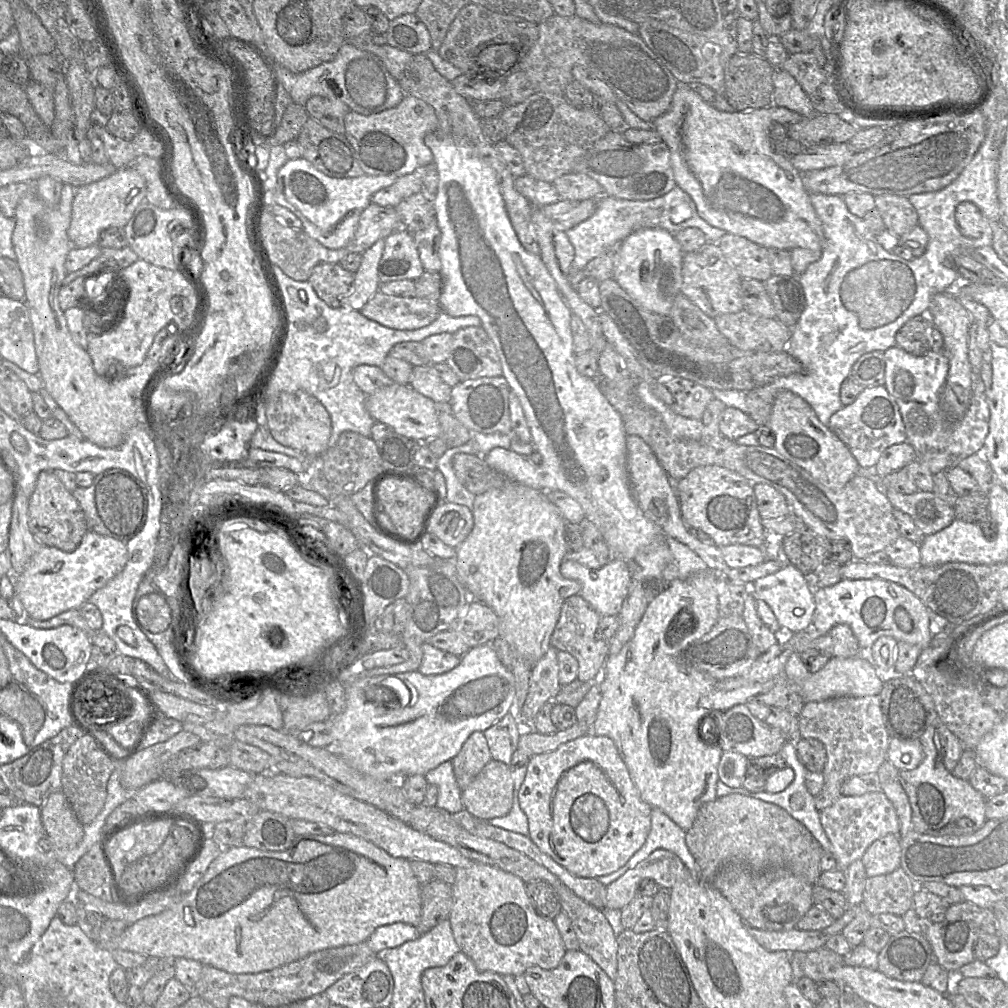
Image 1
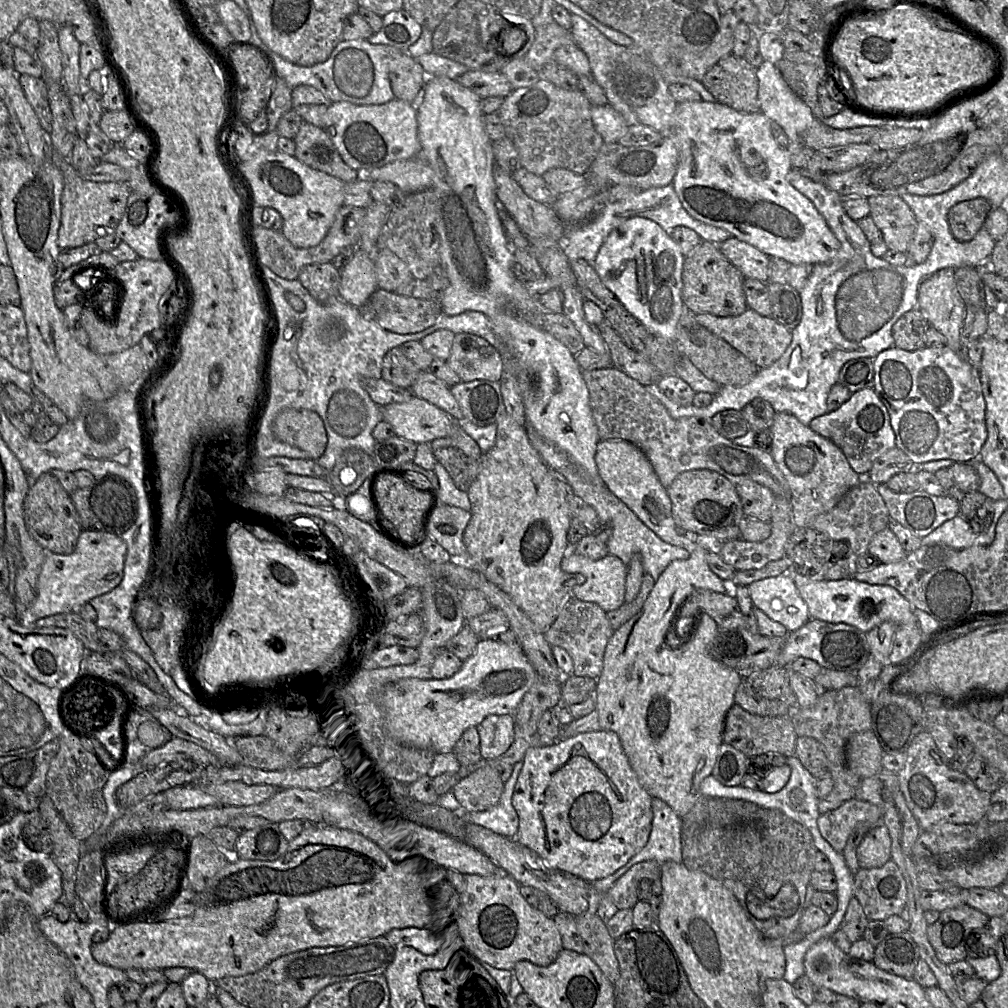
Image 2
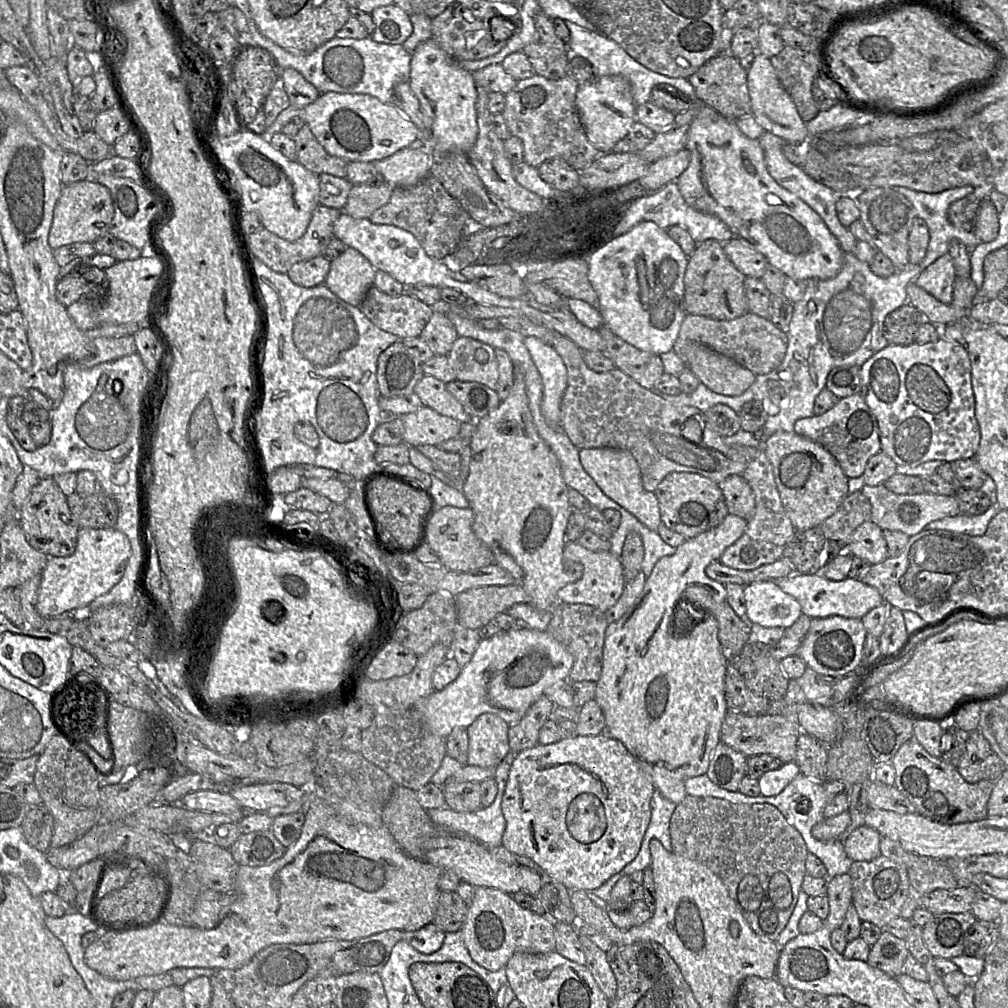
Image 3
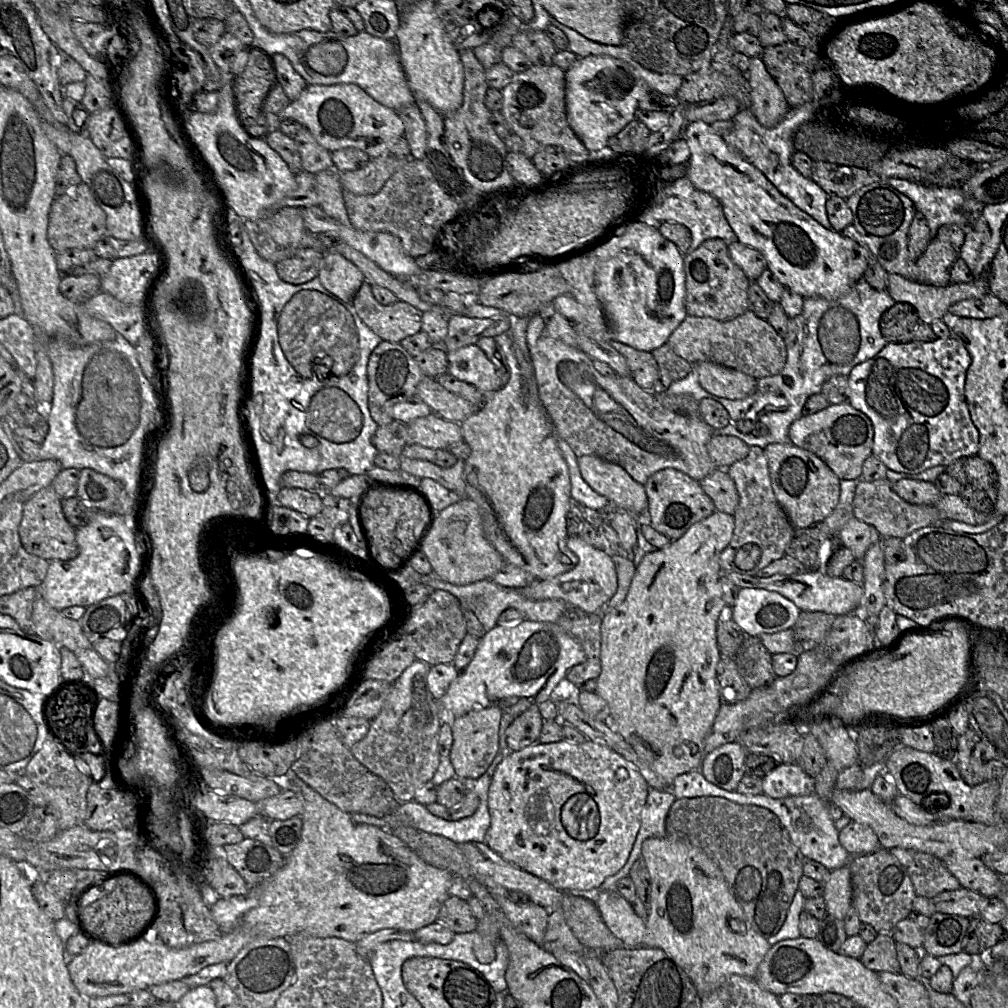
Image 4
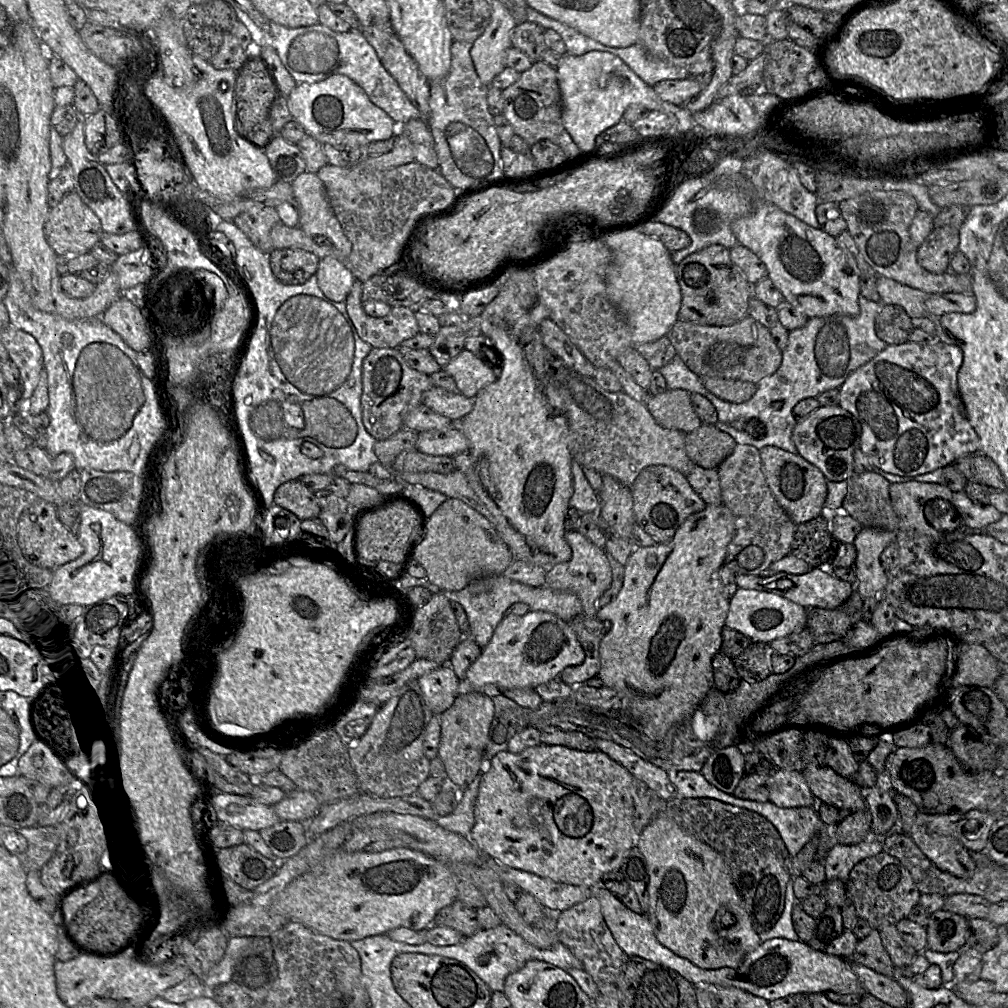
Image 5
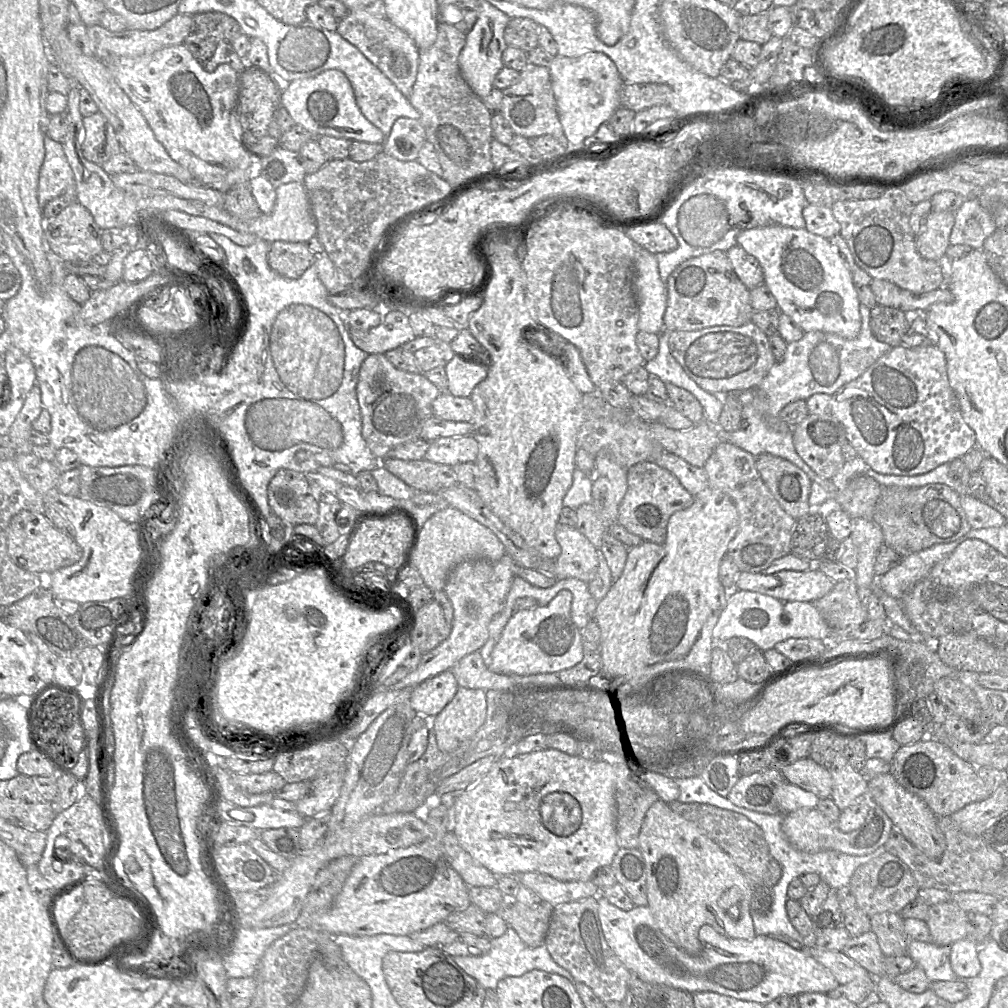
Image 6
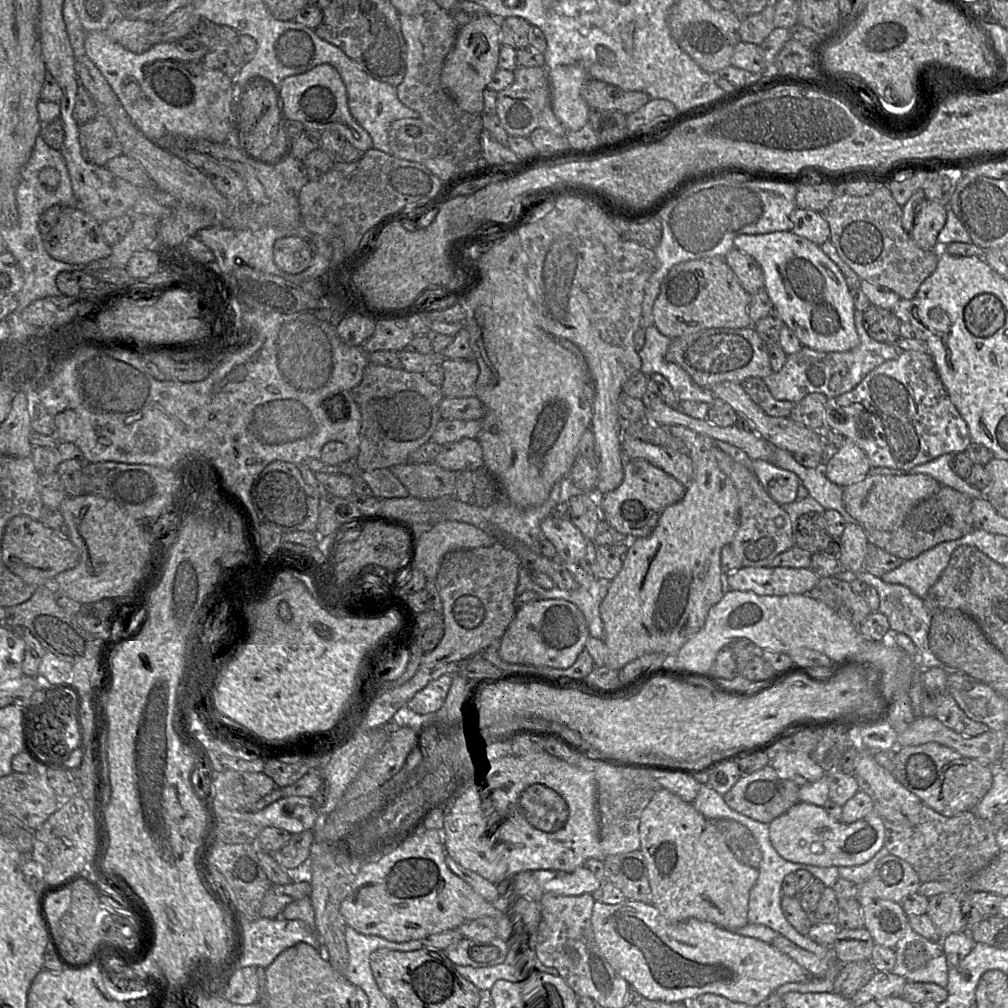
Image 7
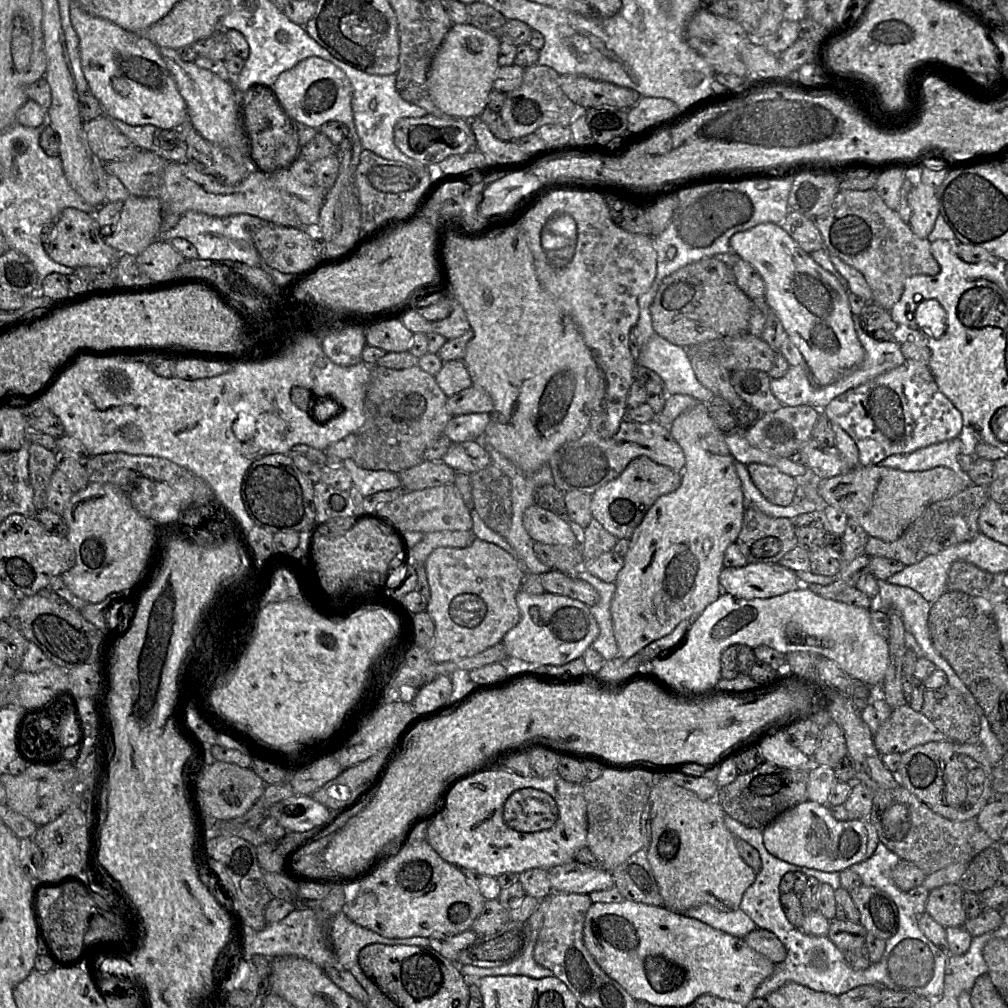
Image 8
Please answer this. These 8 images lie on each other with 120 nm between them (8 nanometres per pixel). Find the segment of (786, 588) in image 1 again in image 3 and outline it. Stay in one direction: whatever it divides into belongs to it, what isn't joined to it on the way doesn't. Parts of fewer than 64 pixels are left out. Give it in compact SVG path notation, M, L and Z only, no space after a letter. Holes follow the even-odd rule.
M774 580L751 582L744 586L743 594L746 603L745 618L749 623L786 629L802 614L800 603L793 596L784 592Z

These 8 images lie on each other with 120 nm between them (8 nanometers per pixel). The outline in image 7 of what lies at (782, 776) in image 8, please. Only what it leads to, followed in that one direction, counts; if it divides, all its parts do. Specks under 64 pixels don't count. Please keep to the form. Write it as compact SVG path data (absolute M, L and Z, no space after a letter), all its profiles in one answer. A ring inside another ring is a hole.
M767 765L750 775L741 776L736 784L723 795L723 798L734 811L753 820L769 824L800 802L799 788L793 781L783 778L771 765Z

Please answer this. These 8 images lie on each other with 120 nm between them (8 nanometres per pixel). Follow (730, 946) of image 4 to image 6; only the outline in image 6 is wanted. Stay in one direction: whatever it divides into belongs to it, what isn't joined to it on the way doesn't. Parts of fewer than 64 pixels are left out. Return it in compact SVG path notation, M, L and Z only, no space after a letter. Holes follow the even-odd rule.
M661 799L645 815L638 849L646 863L647 906L662 933L679 949L692 956L699 955L702 944L698 932L704 924L730 938L751 940L756 936L748 879L716 842ZM730 888L739 889L742 895L740 918L734 916L735 921L719 906L720 897Z

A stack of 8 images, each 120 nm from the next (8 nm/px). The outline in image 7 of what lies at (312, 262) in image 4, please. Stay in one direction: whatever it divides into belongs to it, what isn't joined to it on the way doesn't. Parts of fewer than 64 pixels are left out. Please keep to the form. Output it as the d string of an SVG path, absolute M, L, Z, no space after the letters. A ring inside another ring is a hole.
M297 235L278 238L273 245L275 264L288 274L304 271L310 265L312 257L305 240Z

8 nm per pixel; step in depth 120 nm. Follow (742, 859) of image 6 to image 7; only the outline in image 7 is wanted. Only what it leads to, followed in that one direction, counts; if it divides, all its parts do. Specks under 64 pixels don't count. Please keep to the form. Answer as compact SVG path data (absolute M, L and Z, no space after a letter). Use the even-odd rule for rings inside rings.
M732 819L711 820L723 835L724 840L737 859L743 864L758 869L762 852L752 832Z

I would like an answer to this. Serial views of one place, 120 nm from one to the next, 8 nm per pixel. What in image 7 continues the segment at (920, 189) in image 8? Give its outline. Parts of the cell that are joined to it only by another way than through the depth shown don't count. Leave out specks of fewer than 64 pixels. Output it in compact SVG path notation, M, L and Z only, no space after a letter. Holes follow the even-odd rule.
M924 199L916 207L914 227L910 232L912 240L923 250L936 249L937 237L946 223L946 218L946 207Z

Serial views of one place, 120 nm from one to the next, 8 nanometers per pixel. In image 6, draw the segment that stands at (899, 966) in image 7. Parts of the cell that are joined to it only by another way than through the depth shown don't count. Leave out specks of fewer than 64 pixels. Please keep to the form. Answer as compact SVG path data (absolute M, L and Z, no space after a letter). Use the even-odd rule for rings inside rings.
M909 940L907 955L925 972L930 982L954 981L957 976L950 964L950 946Z

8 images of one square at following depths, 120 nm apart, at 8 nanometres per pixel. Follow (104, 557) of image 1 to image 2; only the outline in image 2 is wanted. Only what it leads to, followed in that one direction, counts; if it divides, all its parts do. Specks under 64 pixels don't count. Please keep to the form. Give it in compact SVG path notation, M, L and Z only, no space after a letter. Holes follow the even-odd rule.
M82 530L71 554L46 554L28 616L40 619L75 611L91 599L110 592L123 578L126 553L127 545L121 537L105 531Z

